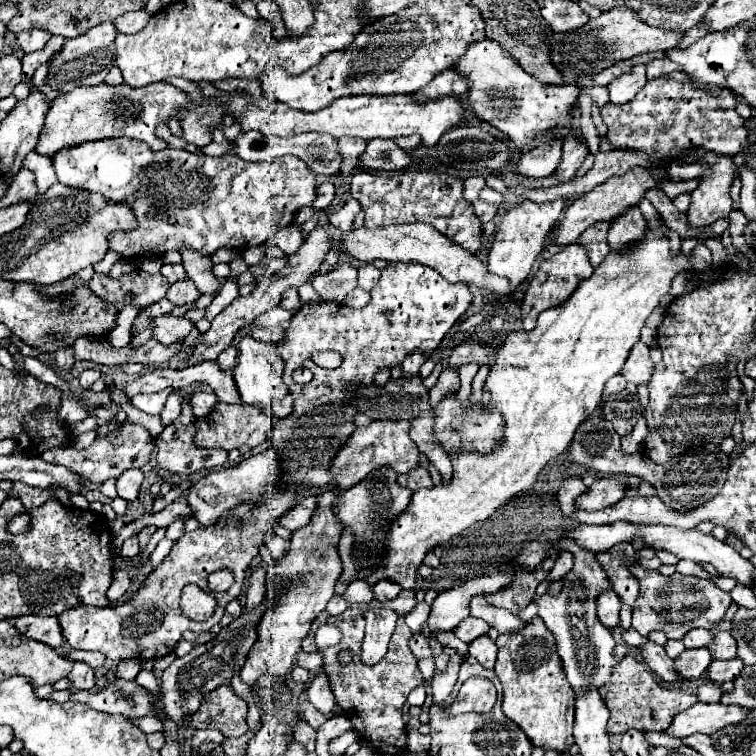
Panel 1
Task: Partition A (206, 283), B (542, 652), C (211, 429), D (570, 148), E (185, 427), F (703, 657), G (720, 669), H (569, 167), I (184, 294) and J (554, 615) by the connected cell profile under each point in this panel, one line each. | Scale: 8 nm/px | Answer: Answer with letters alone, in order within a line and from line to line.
A
B
C
D H
E
F
G
I
J

